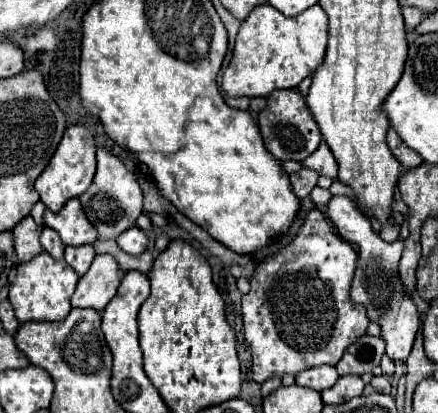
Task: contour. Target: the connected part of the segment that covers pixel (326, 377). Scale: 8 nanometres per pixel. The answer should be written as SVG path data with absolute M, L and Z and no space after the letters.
M319 365L319 367L311 367L311 369L305 369L303 373L299 373L297 385L309 387L309 389L315 389L315 391L323 391L323 389L333 387L337 377L339 377L339 373L335 371L335 367Z

